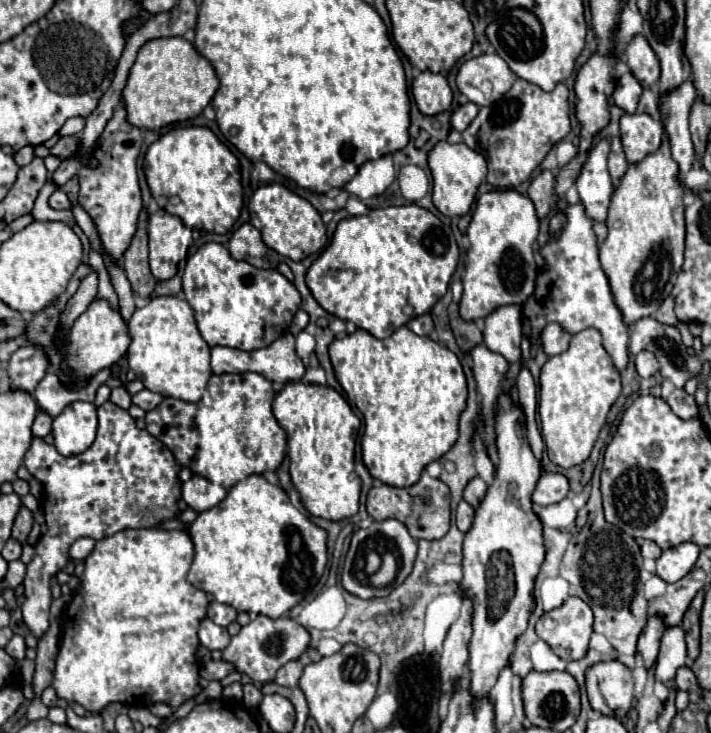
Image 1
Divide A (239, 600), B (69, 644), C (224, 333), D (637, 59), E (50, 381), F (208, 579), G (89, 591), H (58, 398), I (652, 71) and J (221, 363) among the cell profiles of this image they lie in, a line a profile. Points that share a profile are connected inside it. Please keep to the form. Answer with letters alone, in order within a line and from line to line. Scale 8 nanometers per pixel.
A F
B G
C
D I
E H
J

